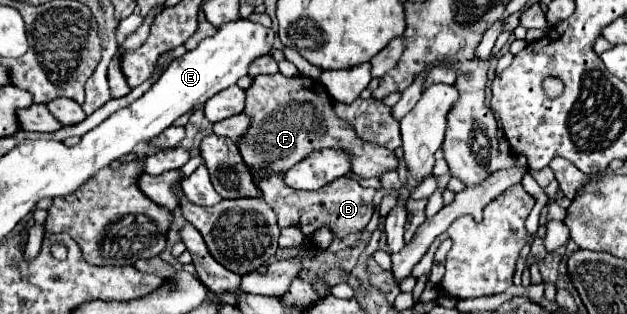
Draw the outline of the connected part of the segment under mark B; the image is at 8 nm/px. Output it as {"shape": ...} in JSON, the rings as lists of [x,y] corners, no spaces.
{"shape":[[[272,175],[266,181],[260,181],[260,191],[264,201],[274,209],[278,215],[278,227],[298,227],[304,235],[310,235],[312,231],[318,231],[320,227],[328,227],[334,233],[334,239],[344,239],[350,233],[364,231],[366,225],[372,219],[372,199],[374,189],[364,189],[358,185],[352,177],[338,177],[330,185],[326,185],[320,191],[296,191],[290,189],[282,175]]]}

